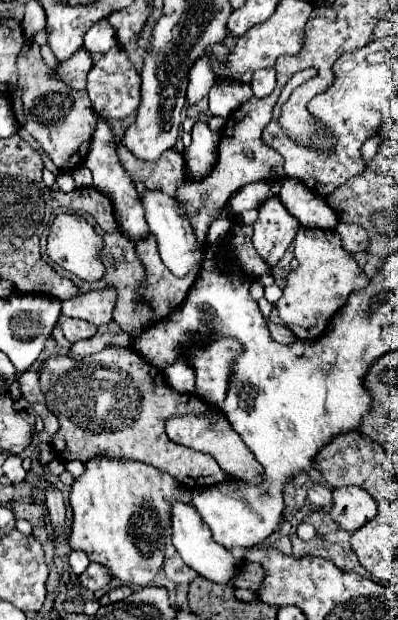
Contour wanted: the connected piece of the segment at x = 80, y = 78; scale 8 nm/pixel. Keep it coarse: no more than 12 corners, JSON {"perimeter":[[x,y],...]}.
{"perimeter":[[87,50],[61,62],[59,78],[75,90],[87,88],[93,66]]}

